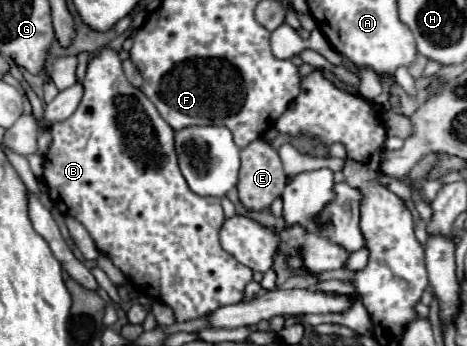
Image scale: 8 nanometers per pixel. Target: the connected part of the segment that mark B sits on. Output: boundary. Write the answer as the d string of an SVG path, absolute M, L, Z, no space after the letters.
M103 46L99 50L97 56L93 56L87 64L87 74L85 74L85 80L83 80L83 98L77 106L77 110L73 112L71 118L67 118L65 122L59 122L51 128L51 136L53 136L53 142L49 146L49 152L45 156L45 164L43 164L43 182L47 184L47 190L49 190L49 196L55 204L55 208L63 214L63 216L73 216L77 218L85 228L87 232L91 234L91 238L95 240L97 248L107 254L113 264L129 278L133 280L139 290L145 294L145 296L151 296L153 300L159 300L163 304L167 304L173 312L175 312L175 318L177 322L187 322L187 320L195 320L195 318L205 318L209 316L211 312L215 312L217 308L221 306L231 306L231 304L237 304L243 300L243 290L245 286L251 282L251 268L239 264L231 254L227 254L221 244L219 244L219 230L221 230L221 224L223 224L223 208L221 208L221 198L203 198L203 196L195 196L189 188L187 188L187 182L183 180L181 172L179 172L179 166L177 166L177 160L175 160L175 148L173 148L173 128L159 116L157 108L151 104L151 100L141 92L137 90L135 86L131 86L131 82L125 78L125 72L123 72L123 66L121 66L121 58L119 58L119 52L113 50L111 46Z

